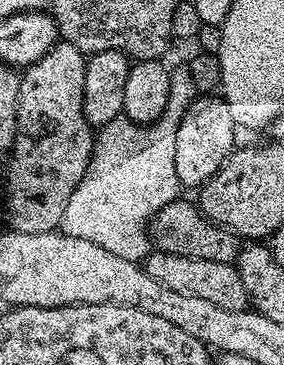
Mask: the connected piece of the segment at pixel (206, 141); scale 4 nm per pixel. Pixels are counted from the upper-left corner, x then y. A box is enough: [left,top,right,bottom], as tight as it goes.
[176,93,236,188]

